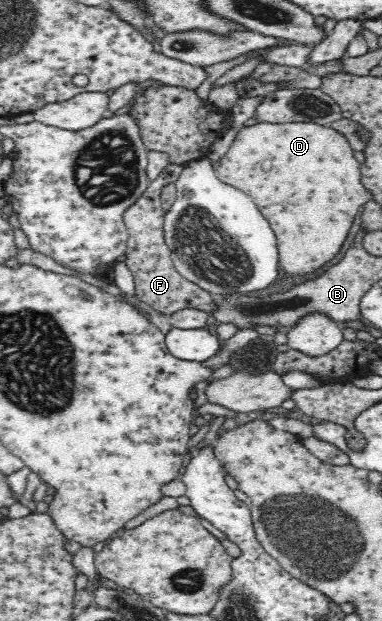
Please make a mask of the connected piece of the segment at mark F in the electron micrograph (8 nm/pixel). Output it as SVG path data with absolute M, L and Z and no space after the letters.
M169 162L163 171L152 179L147 189L123 213L123 220L128 230L129 240L126 247L126 263L135 281L135 297L153 307L159 313L169 315L173 312L193 308L208 312L212 310L212 294L199 285L183 278L174 267L171 251L164 239L164 213L160 193L161 188L174 182L183 171L183 164Z

